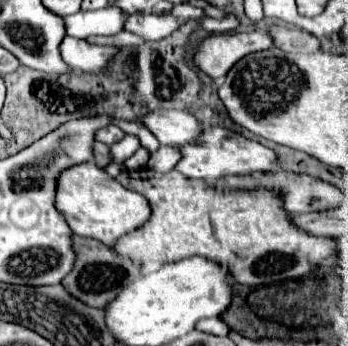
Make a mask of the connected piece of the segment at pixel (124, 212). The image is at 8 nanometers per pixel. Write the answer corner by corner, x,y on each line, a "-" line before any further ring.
81,163
61,173
57,185
57,209
65,215
75,235
91,237
105,245
115,245
119,237
143,227
151,217
151,205
141,193
123,187
95,163

